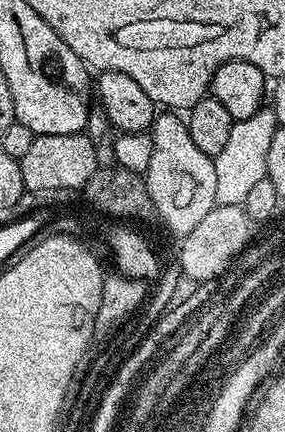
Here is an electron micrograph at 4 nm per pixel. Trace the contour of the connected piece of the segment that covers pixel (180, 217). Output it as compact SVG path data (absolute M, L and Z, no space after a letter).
M164 110L157 113L150 129L151 163L144 183L154 204L155 215L178 238L190 234L199 222L209 219L216 202L216 170L213 157L201 152L192 141L189 125L177 113Z

